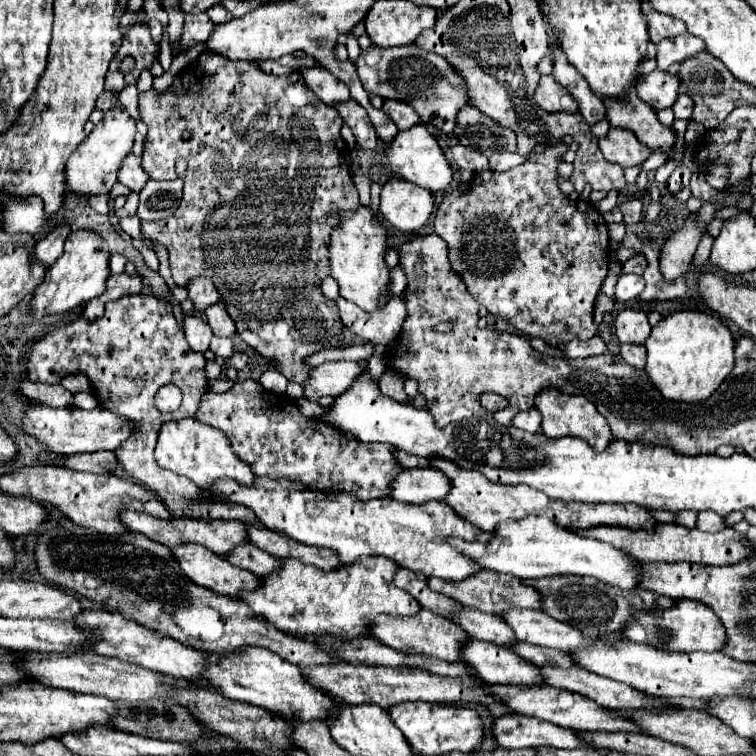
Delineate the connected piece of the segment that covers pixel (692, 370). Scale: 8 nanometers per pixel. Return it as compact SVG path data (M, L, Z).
M680 310L664 316L646 340L646 372L664 398L700 402L708 398L734 368L734 336L728 326L706 312Z

